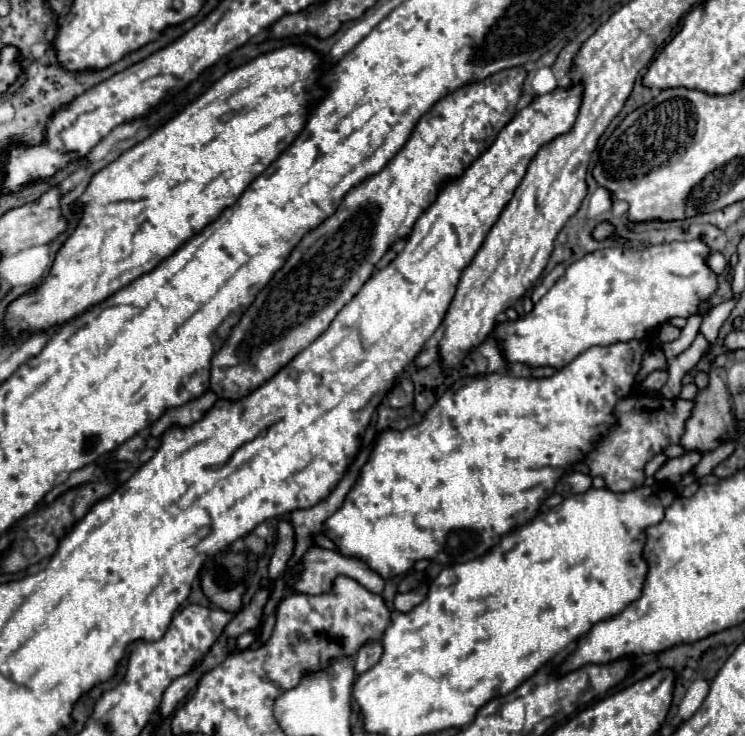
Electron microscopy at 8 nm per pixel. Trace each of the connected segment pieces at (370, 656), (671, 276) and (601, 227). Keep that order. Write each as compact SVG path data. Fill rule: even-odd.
M367 641L367 643L359 649L359 653L357 653L357 657L355 657L355 671L357 671L357 673L363 673L363 671L371 669L371 667L381 659L381 653L383 653L381 641Z
M673 241L663 245L649 245L645 249L631 247L605 247L587 253L579 261L573 261L563 277L533 305L527 315L497 323L491 331L491 339L503 345L507 363L523 363L529 367L565 367L579 353L595 345L613 345L617 341L641 341L653 335L659 325L671 317L689 317L699 311L699 303L717 289L717 275L705 265L709 247L703 241Z
M601 221L601 223L593 229L591 237L597 239L597 241L603 241L603 239L615 239L615 227L613 227L609 221Z

